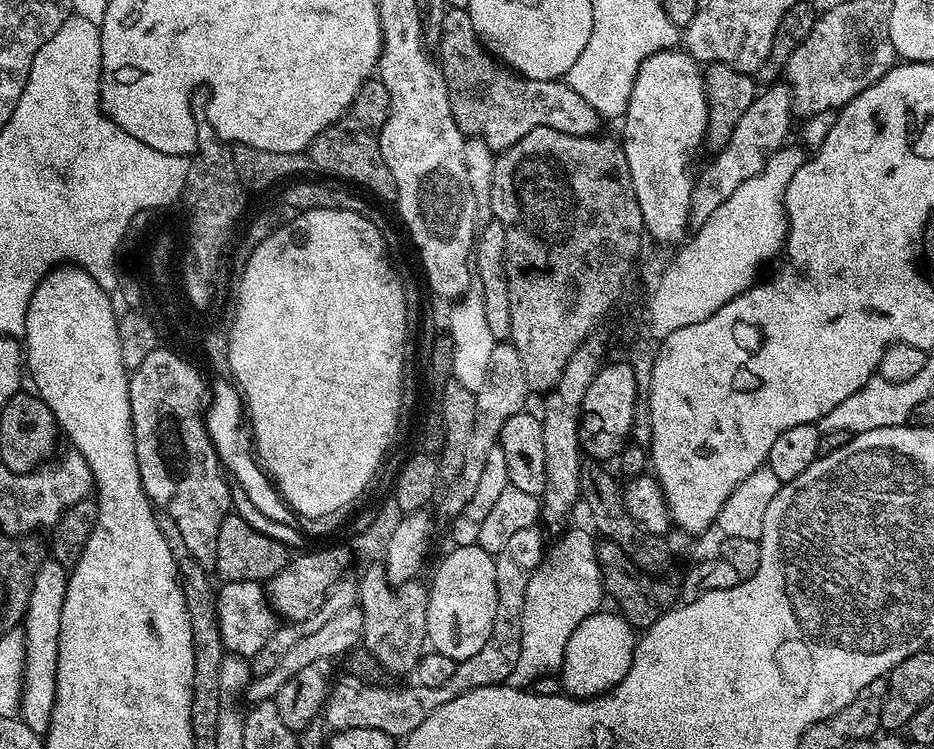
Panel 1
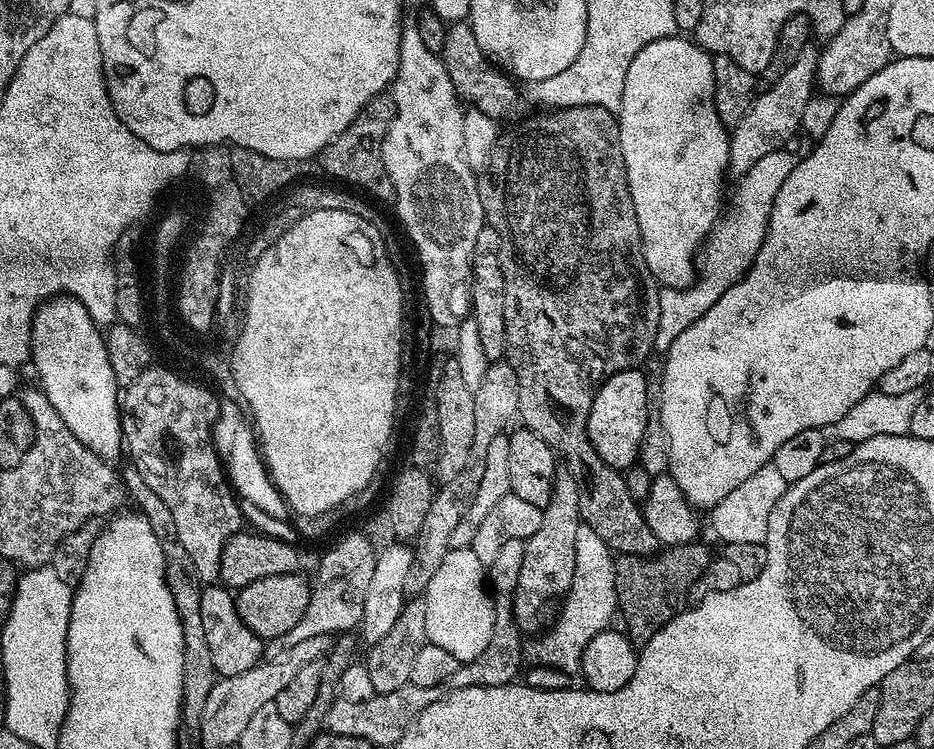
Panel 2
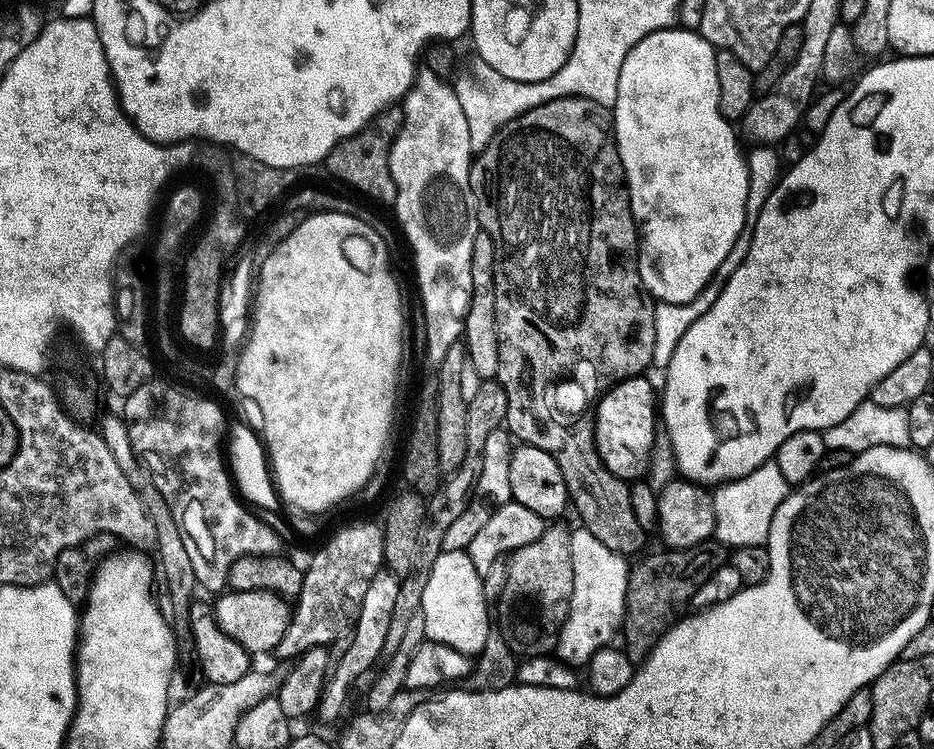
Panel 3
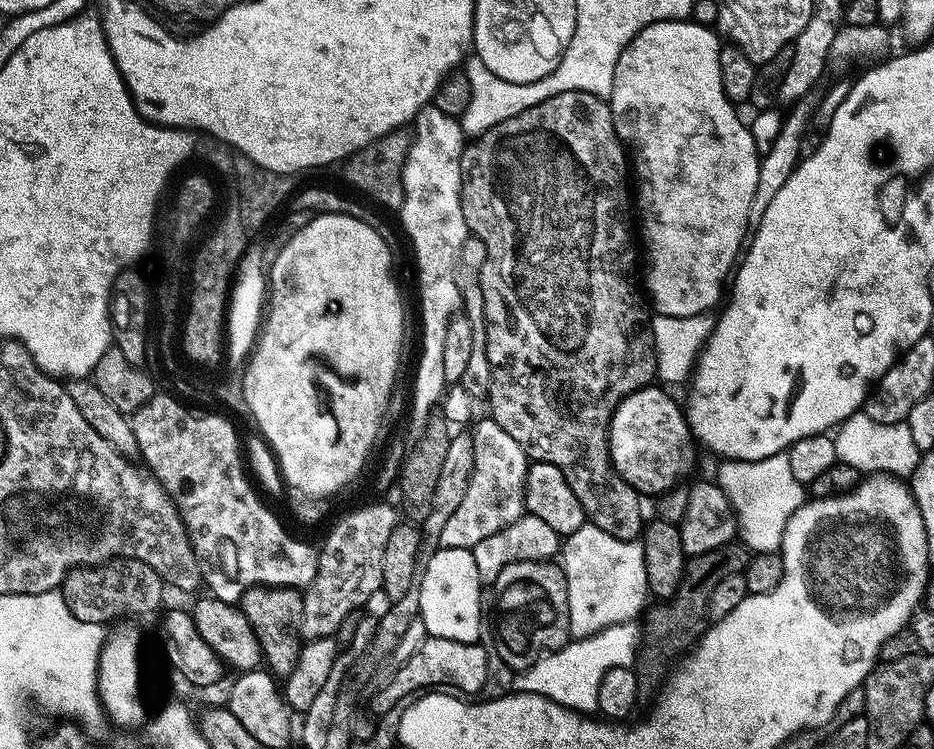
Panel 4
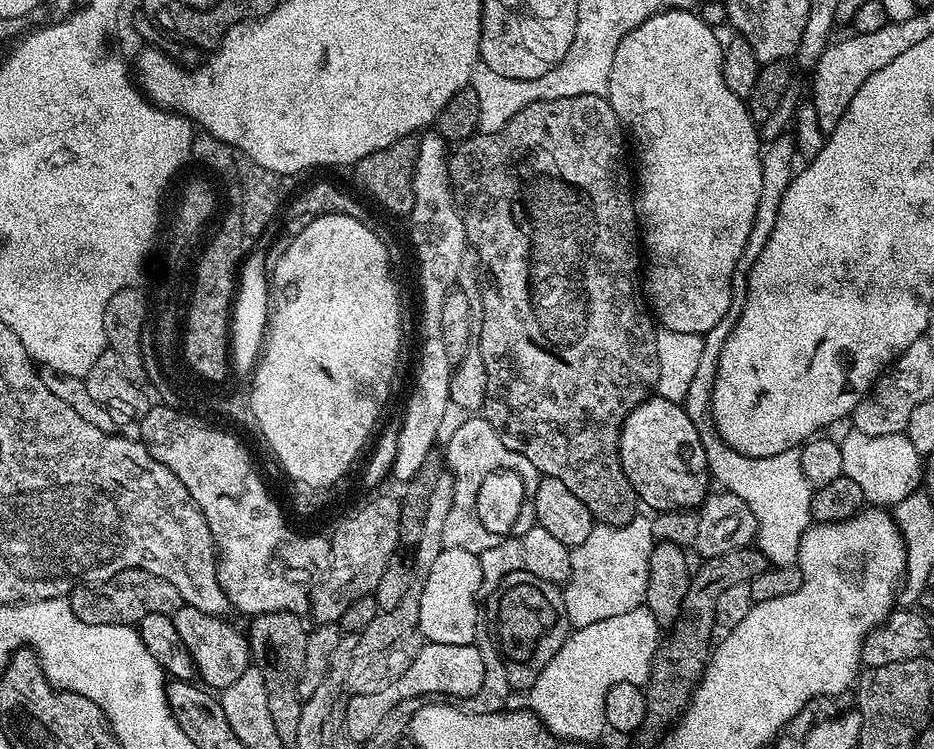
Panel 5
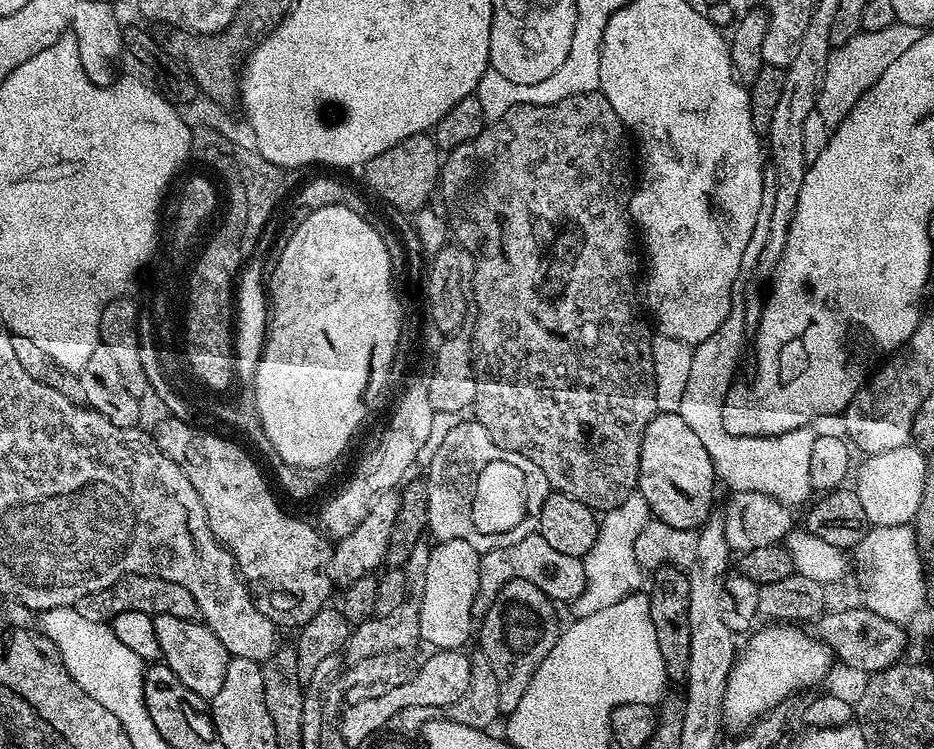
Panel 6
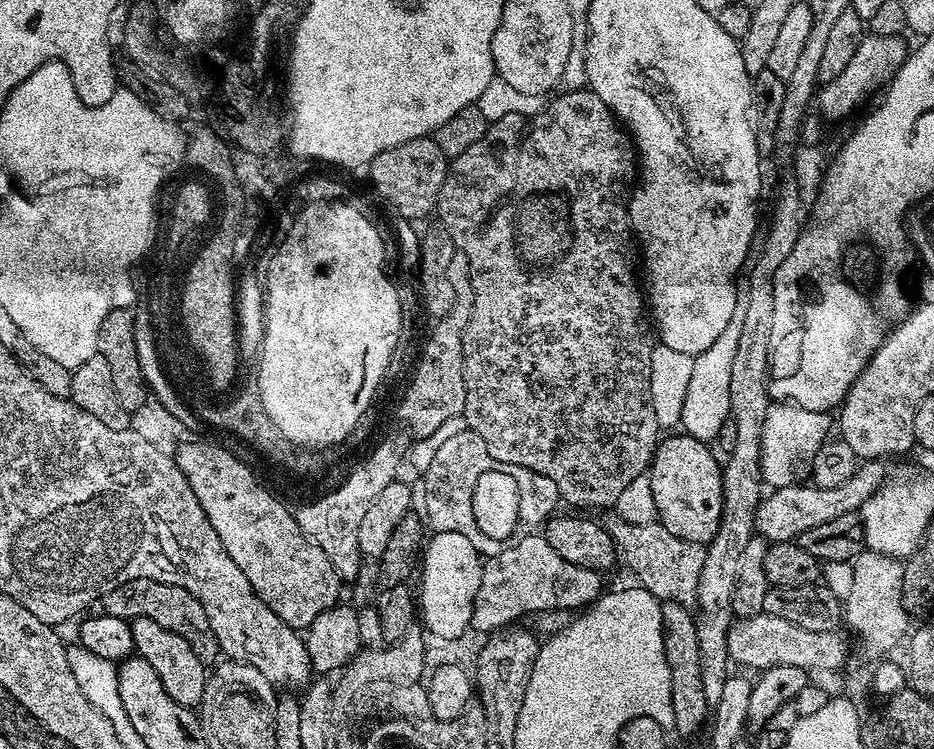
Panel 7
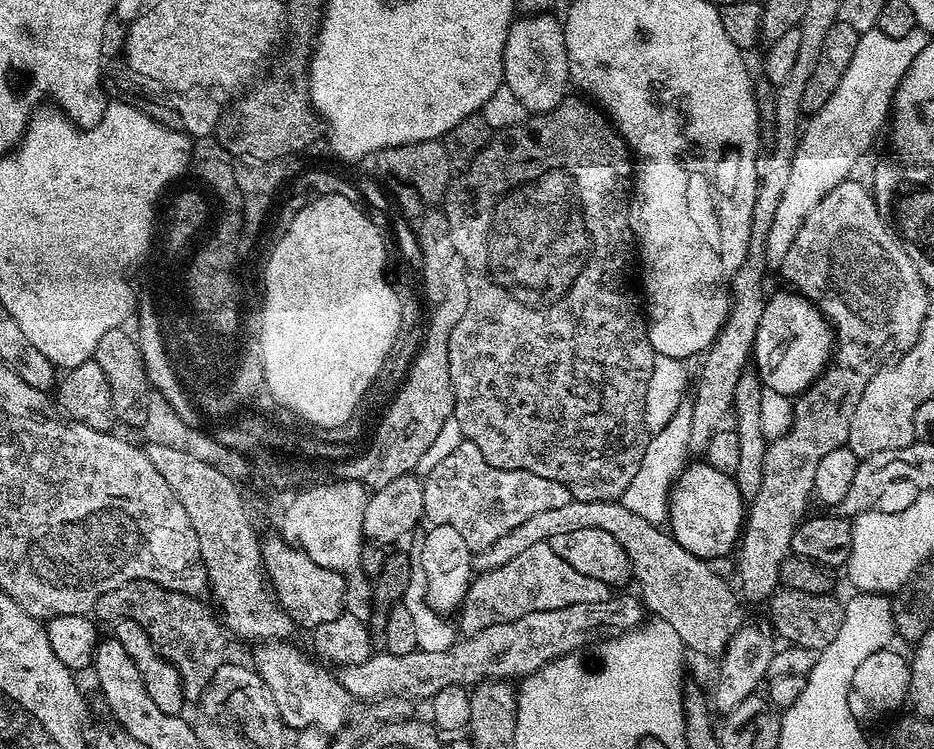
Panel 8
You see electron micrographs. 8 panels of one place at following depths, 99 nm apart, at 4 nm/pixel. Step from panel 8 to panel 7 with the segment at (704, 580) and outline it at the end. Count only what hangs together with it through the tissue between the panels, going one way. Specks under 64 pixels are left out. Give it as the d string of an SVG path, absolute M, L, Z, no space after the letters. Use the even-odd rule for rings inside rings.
M619 518L607 521L606 527L612 536L612 542L616 545L619 559L636 575L635 583L644 588L650 594L654 594L661 602L673 604L693 605L697 598L698 578L702 572L705 561L705 547L698 543L686 542L682 538L674 538L670 530L666 530L658 522L650 524L631 524ZM768 613L739 617L728 630L728 657L755 670L770 666L802 666L809 672L816 669L843 669L848 658L848 640L839 629L830 631L805 630Z

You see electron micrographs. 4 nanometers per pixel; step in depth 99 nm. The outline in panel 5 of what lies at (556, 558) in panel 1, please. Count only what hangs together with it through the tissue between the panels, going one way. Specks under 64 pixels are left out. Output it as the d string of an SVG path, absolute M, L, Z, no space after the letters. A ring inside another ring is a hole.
M637 514L629 524L622 526L597 523L586 542L571 549L572 573L563 594L568 622L573 629L602 622L602 618L614 618L614 614L626 614L626 610L644 604L653 543L652 520L644 514Z

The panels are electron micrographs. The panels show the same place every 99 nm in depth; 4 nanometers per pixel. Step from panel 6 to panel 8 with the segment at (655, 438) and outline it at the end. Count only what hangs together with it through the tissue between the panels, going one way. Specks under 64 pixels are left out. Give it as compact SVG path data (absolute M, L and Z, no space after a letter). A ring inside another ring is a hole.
M706 462L692 463L685 463L672 485L666 524L678 546L702 560L716 562L719 556L731 557L737 547L746 519L746 501L738 490L735 475L714 470Z

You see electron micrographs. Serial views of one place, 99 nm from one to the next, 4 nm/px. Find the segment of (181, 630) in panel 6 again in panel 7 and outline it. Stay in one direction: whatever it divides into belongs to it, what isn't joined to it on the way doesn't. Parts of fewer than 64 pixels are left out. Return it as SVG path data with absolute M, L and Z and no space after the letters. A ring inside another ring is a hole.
M145 616L135 617L131 625L135 655L141 656L146 662L150 662L150 666L154 666L158 678L162 678L166 694L170 694L170 698L174 698L174 702L178 702L183 708L195 709L199 706L208 685L210 672L205 661L200 659L200 655L192 647L192 643Z

